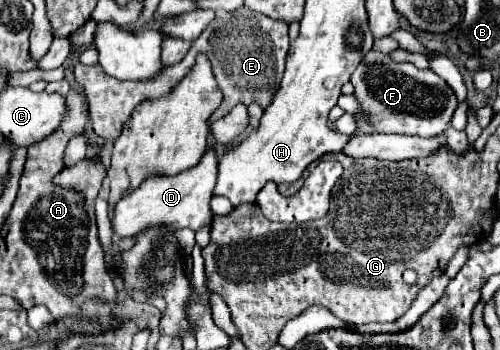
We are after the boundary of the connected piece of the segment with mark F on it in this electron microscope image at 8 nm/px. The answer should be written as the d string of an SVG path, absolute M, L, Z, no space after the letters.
M370 50L366 58L360 62L360 66L354 70L350 82L354 84L354 94L358 102L362 104L362 110L368 116L368 122L372 128L358 128L360 134L372 134L372 132L396 132L396 134L410 134L410 136L420 136L420 138L434 138L440 136L446 126L450 124L450 118L458 106L456 96L452 88L432 70L418 70L410 62L396 62L392 60L390 54Z

